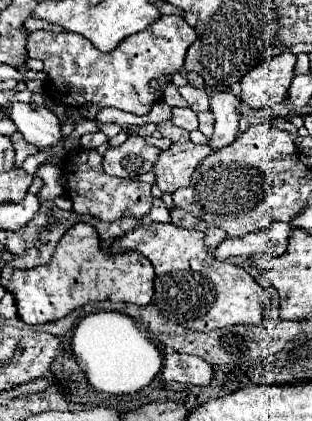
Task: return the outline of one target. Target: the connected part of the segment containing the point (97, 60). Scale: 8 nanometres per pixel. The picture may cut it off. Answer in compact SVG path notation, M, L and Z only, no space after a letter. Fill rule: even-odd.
M163 16L151 28L137 32L135 36L127 36L113 52L97 50L81 34L55 34L49 30L31 32L27 38L27 52L29 58L37 58L45 64L49 86L55 96L63 98L67 104L113 106L141 116L147 114L155 102L149 82L163 74L179 72L185 62L185 54L195 40L195 30L181 16Z

